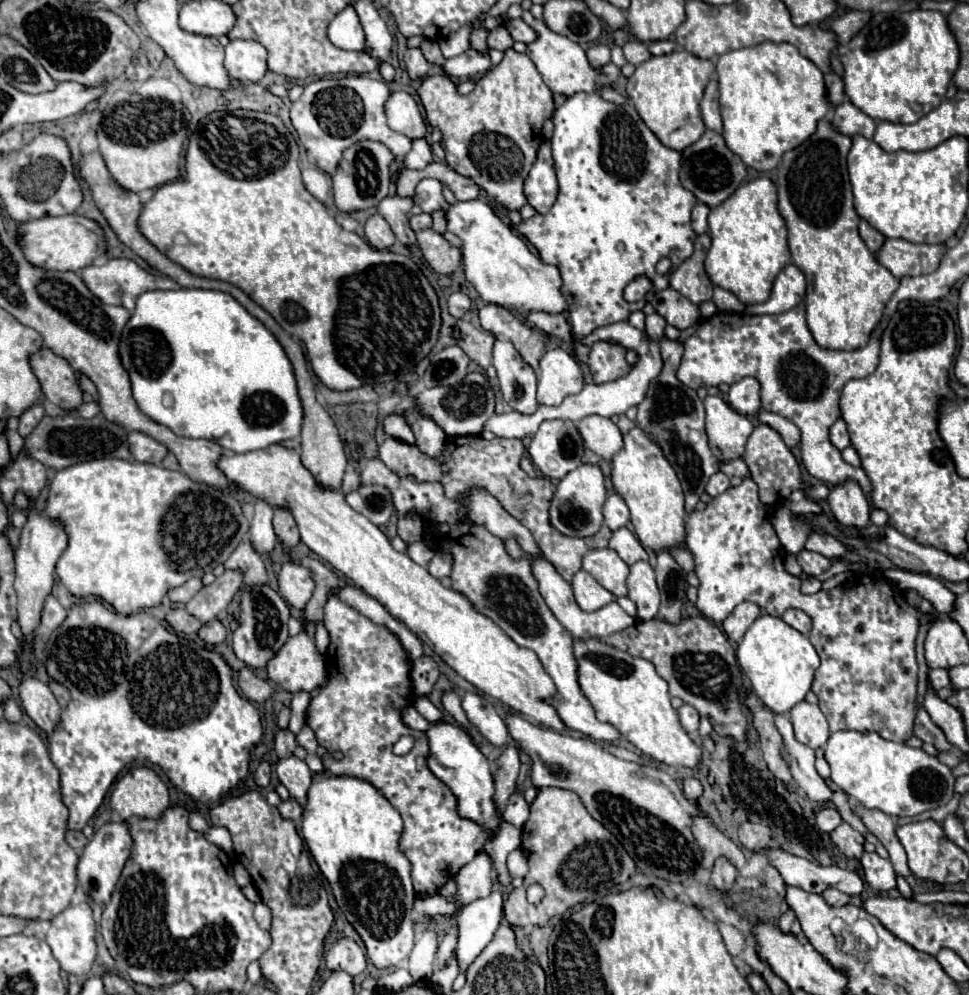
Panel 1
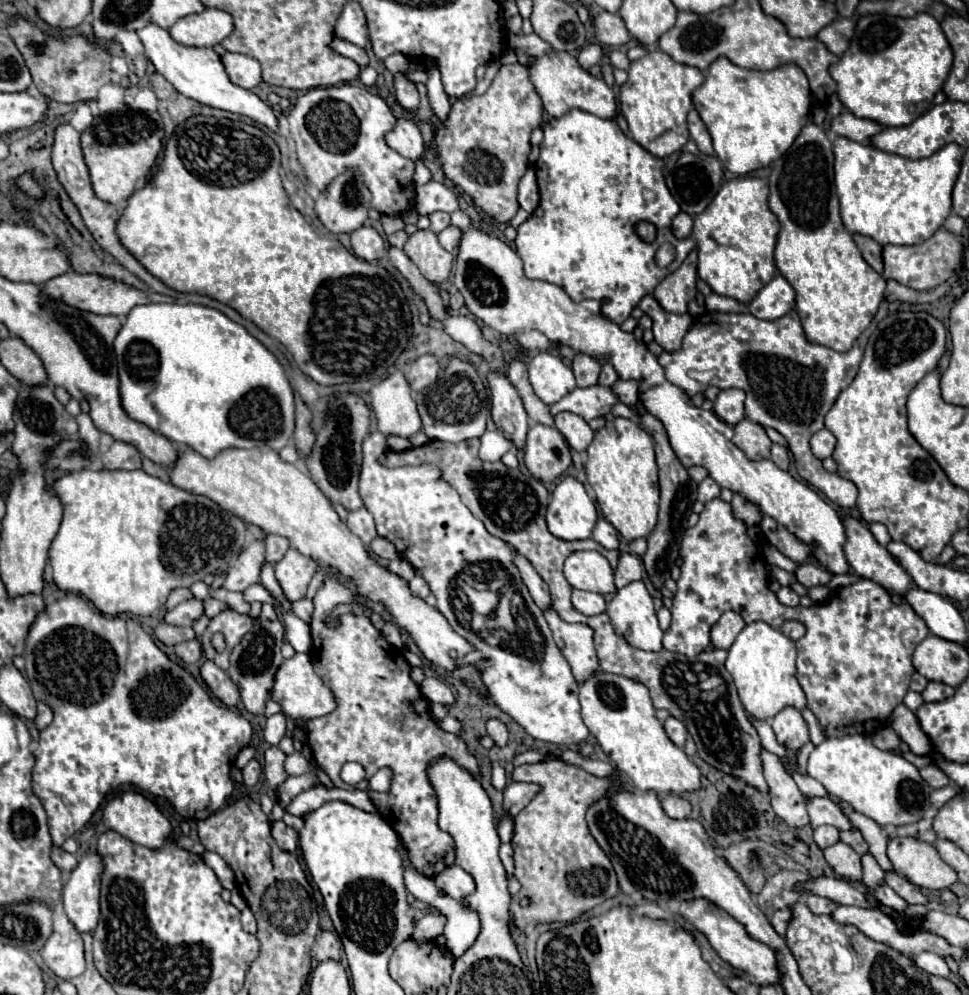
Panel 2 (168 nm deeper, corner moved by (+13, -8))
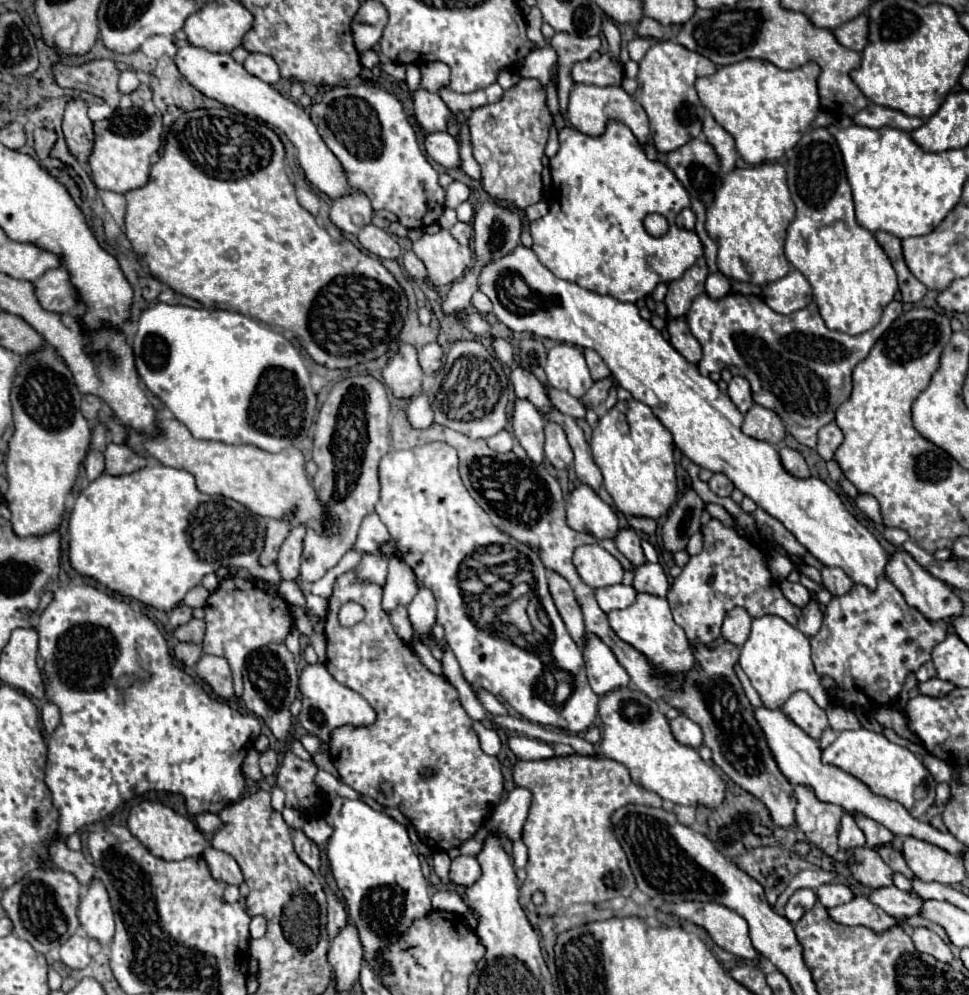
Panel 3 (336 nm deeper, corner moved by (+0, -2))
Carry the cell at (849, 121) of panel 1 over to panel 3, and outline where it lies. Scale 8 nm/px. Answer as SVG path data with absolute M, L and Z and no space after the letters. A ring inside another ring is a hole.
M868 104L864 110L860 110L854 116L854 122L858 126L868 126L868 128L882 128L882 126L890 126L890 128L900 128L900 130L916 130L918 126L924 124L922 118L912 118L906 116L900 110L892 110L886 106L878 106L878 104Z

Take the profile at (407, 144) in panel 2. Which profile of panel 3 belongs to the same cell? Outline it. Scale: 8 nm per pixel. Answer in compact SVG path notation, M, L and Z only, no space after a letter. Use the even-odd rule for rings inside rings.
M448 132L428 134L424 140L424 148L432 160L436 160L438 164L442 164L448 170L460 168L460 164L462 164L460 152L458 152L460 146L458 146L456 138L450 136Z

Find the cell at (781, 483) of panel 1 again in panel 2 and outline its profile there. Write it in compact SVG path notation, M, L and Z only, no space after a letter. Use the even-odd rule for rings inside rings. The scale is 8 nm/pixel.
M749 418L741 420L735 426L733 444L737 448L741 448L749 460L765 460L765 458L769 458L769 448L771 448L769 436L765 434L765 430L759 424L751 422Z

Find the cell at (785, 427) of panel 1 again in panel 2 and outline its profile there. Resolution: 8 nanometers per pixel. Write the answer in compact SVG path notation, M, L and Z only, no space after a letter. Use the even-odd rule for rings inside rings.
M773 444L771 446L771 460L781 468L787 470L789 468L789 450L781 444Z

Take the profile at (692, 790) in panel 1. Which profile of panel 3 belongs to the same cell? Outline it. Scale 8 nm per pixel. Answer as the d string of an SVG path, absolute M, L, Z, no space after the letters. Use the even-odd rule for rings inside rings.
M672 806L672 814L684 826L692 826L694 824L694 808L692 806Z

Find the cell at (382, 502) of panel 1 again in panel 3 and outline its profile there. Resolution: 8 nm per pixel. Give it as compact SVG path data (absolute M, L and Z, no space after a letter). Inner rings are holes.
M368 514L360 526L360 534L358 534L358 542L356 542L356 550L362 552L370 552L370 554L378 554L378 556L392 556L392 554L380 554L380 546L392 542L390 532L386 530L386 526L380 522L378 514Z

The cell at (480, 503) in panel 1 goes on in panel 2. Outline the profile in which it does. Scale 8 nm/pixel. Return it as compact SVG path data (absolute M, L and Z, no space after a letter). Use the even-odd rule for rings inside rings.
M513 550L513 562L515 562L515 566L519 568L521 578L523 578L525 586L529 588L535 604L537 604L539 608L543 608L543 610L545 610L547 606L551 606L549 588L547 588L547 584L543 582L543 578L537 574L537 570L533 568L533 564L531 564L525 556L521 556L517 550Z

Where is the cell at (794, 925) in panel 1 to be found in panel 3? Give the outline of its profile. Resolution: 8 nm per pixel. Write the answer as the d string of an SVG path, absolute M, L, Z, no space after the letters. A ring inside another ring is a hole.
M800 888L800 890L796 890L796 892L790 896L788 904L786 904L786 918L788 918L792 924L796 924L796 922L804 916L806 910L814 908L816 902L818 902L818 898L816 898L816 892L814 892L814 890L810 890L810 888Z

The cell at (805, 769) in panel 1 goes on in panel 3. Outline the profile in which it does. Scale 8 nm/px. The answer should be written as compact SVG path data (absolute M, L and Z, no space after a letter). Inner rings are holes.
M856 816L856 822L862 828L862 832L866 832L866 846L878 848L894 842L894 834L890 834L890 830L886 830L882 824L864 816Z

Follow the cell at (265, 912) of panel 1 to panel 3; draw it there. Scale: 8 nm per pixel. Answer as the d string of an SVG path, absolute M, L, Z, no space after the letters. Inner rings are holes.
M254 916L250 922L250 936L252 938L262 938L266 934L266 918L264 916Z

